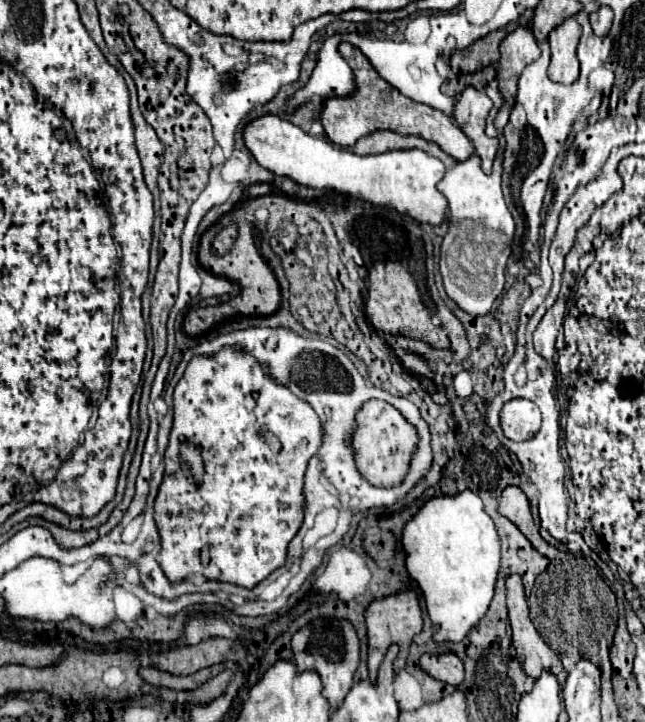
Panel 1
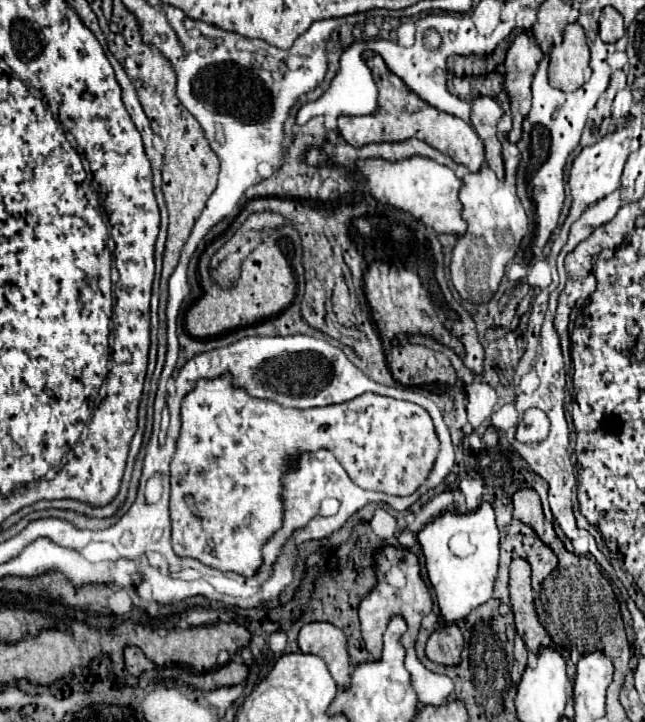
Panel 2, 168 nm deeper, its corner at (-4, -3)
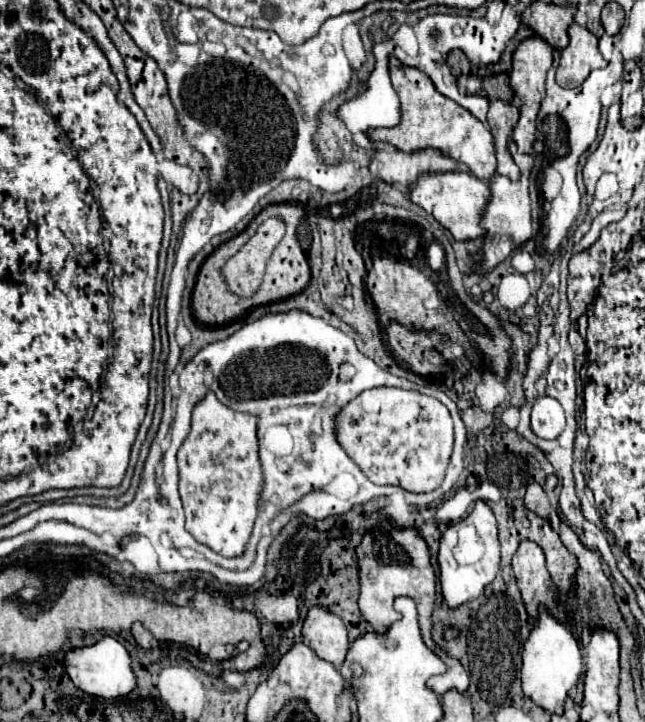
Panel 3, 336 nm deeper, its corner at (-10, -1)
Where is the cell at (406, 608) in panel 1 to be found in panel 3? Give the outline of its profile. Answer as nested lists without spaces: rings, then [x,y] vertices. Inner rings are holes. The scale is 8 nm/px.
[[[383,520],[363,536],[363,542],[357,548],[357,556],[359,556],[359,572],[361,572],[359,574],[361,576],[359,610],[361,610],[363,618],[371,624],[373,632],[385,634],[389,630],[389,626],[395,622],[395,608],[393,608],[395,598],[399,598],[399,596],[413,598],[419,608],[423,641],[447,666],[444,674],[433,676],[427,682],[427,688],[431,688],[439,696],[449,690],[465,692],[469,686],[467,672],[463,670],[463,666],[458,660],[449,657],[432,641],[431,612],[433,612],[433,604],[437,599],[436,574],[429,562],[429,548],[427,548],[425,540],[413,528],[399,530],[399,528],[393,528],[393,524],[389,520]]]

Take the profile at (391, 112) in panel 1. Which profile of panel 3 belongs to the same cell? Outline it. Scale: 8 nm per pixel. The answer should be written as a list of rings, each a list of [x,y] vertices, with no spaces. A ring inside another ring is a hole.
[[[391,58],[389,74],[393,88],[401,100],[401,122],[393,128],[367,130],[369,140],[387,142],[403,152],[415,152],[419,148],[429,146],[439,148],[441,152],[447,152],[447,156],[463,162],[477,178],[491,180],[491,176],[495,176],[495,148],[489,128],[481,124],[473,114],[469,114],[465,108],[441,96],[423,72],[401,64],[397,58]]]

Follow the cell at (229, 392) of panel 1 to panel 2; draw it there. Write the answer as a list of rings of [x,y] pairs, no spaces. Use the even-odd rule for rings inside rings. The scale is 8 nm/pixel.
[[[229,374],[215,380],[199,380],[183,398],[181,422],[177,452],[171,462],[173,550],[179,556],[191,556],[223,572],[237,572],[243,576],[253,576],[257,572],[261,566],[261,546],[281,528],[281,474],[287,470],[289,454],[313,452],[319,448],[331,450],[357,486],[393,496],[409,496],[429,478],[441,446],[429,412],[413,402],[365,392],[349,402],[293,410],[269,400],[251,398],[245,390],[233,388]]]

